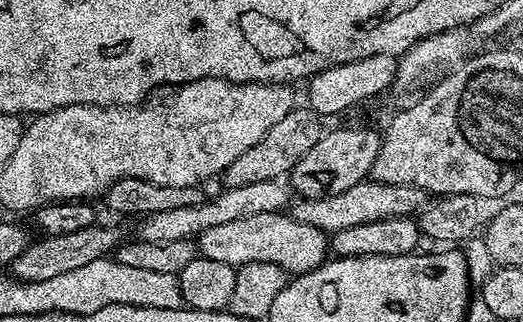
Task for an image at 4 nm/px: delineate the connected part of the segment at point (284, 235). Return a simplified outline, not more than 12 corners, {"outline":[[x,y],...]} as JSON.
{"outline":[[285,211],[212,226],[199,253],[287,274],[328,259],[327,233]]}

